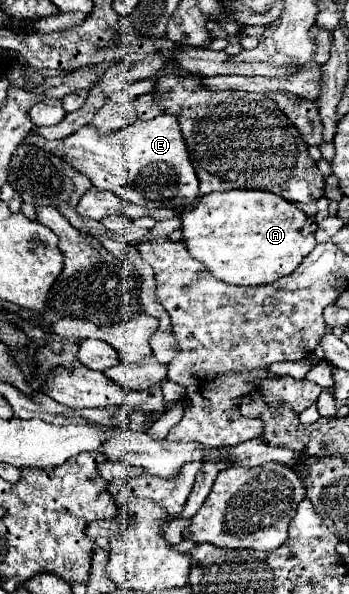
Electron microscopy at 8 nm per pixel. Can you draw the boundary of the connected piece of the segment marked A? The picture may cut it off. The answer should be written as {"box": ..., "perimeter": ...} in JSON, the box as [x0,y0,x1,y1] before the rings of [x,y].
{"box":[182,189,316,285],"perimeter":[[[232,189],[222,193],[212,193],[200,197],[198,205],[182,215],[182,239],[194,259],[200,259],[212,275],[224,283],[232,285],[268,285],[280,277],[290,275],[298,263],[316,247],[314,235],[302,235],[302,225],[306,215],[294,207],[294,203],[268,193],[254,189]]]}

